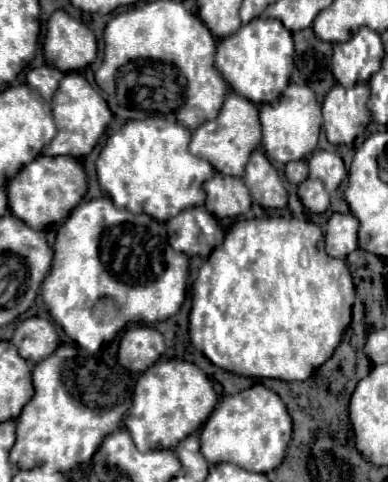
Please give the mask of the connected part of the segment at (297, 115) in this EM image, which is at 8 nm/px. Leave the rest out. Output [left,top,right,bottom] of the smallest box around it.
[259,83,321,163]

